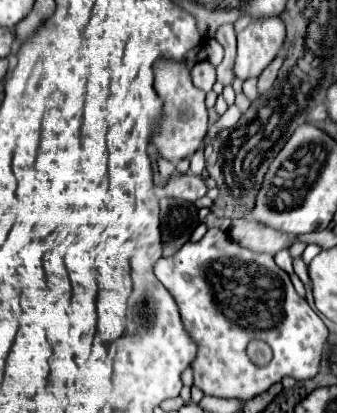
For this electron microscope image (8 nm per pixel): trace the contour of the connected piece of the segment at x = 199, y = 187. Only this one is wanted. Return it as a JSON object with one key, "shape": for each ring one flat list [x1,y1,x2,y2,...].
{"shape":[[174,175,166,185,164,185,166,195,176,197,176,199,186,199,190,203,202,199,208,193,208,187,202,177,194,175]]}

